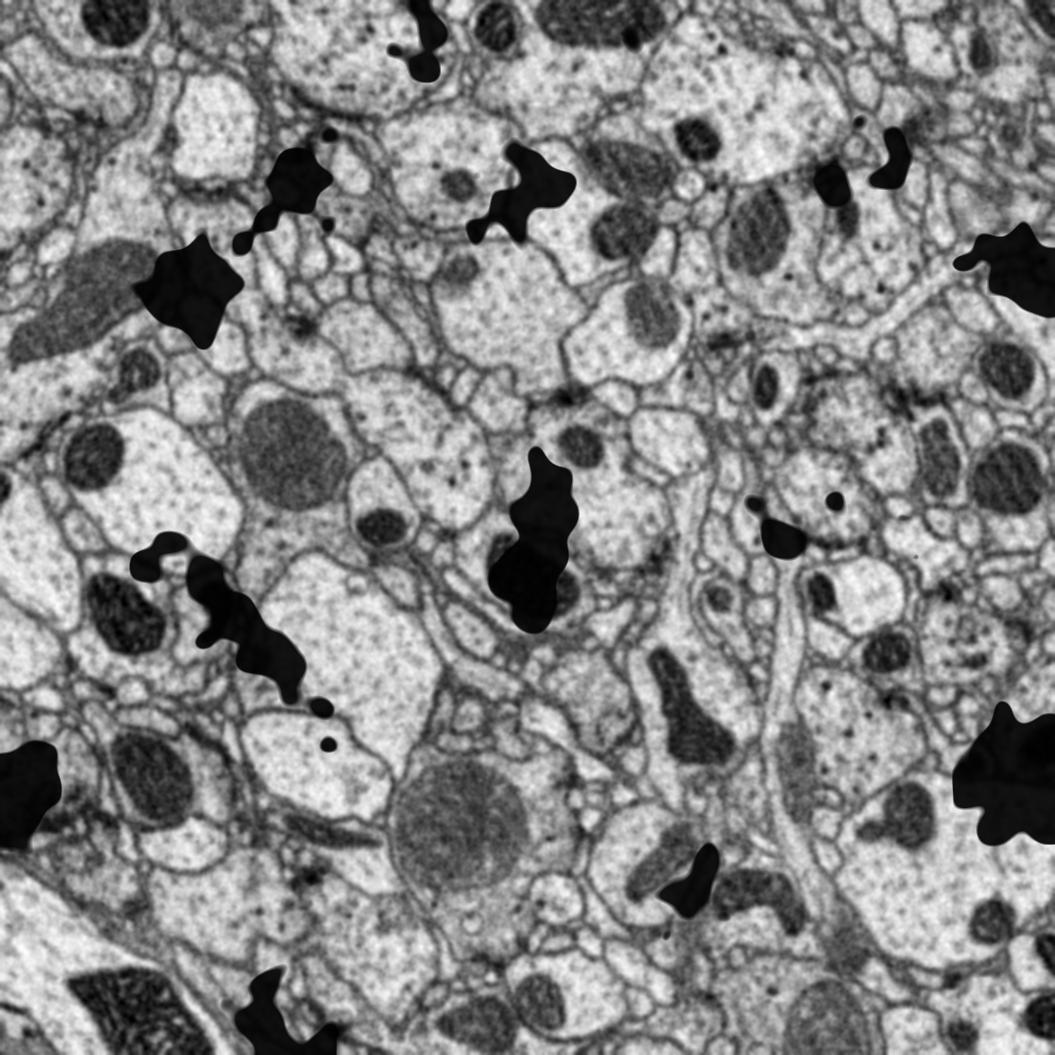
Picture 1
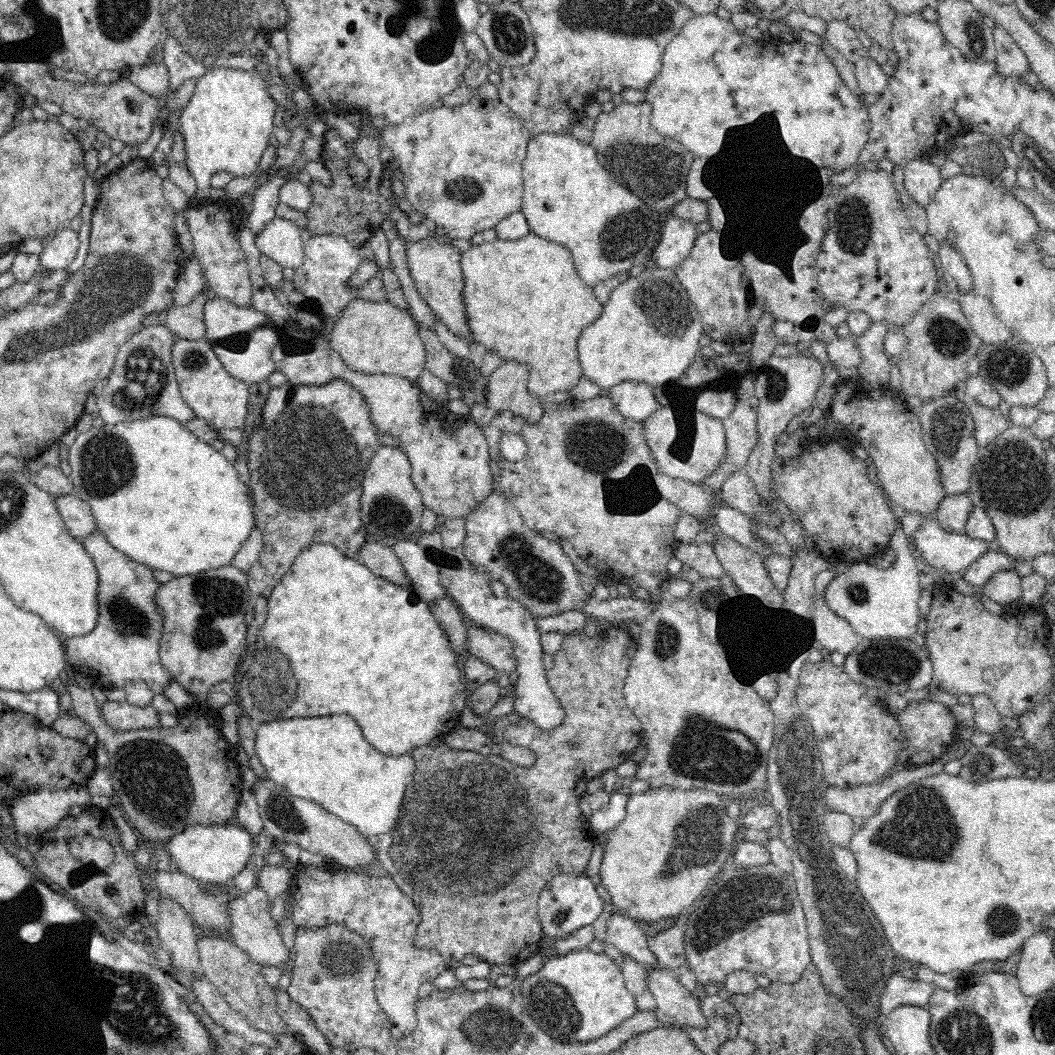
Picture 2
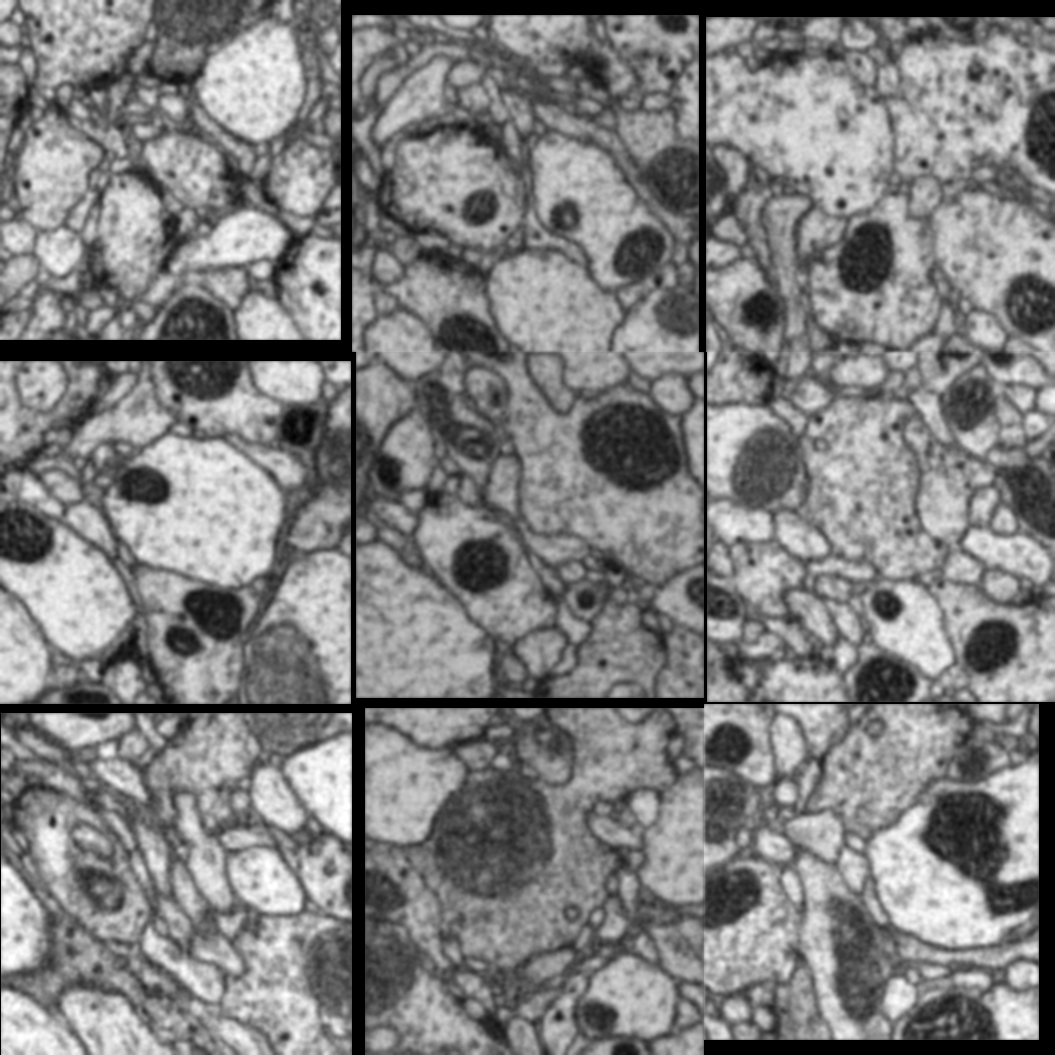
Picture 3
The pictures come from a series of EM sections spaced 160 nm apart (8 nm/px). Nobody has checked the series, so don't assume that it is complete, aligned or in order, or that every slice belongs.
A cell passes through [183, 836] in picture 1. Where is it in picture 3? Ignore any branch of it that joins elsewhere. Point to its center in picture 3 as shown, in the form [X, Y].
[259, 876]

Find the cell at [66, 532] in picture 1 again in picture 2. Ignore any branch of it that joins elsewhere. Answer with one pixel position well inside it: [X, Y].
[80, 522]

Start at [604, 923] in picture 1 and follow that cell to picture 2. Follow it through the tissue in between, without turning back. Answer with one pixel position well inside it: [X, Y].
[623, 934]

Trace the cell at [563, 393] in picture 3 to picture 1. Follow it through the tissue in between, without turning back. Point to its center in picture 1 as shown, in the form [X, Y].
[499, 410]

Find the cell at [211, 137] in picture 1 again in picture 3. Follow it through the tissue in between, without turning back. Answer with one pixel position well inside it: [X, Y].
[255, 86]

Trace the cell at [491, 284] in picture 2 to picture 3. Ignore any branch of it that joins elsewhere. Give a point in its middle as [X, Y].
[549, 306]

